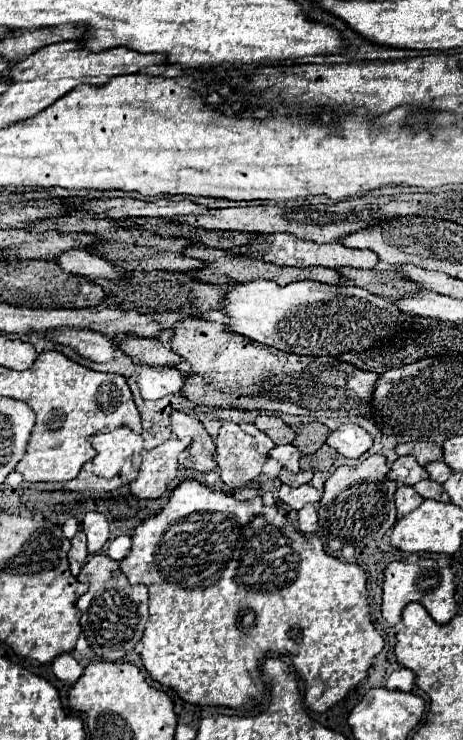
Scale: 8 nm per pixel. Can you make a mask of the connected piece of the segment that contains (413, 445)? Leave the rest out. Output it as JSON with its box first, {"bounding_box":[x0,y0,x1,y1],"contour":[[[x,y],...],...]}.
{"bounding_box":[397,441,443,465],"contour":[[[411,441],[411,443],[401,443],[397,445],[397,455],[413,455],[421,465],[427,465],[431,461],[441,461],[443,451],[439,445],[429,443],[429,441]]]}

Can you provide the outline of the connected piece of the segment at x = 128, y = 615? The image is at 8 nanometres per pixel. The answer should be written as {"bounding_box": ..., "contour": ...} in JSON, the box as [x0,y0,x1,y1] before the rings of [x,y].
{"bounding_box":[79,555,147,661],"contour":[[[89,555],[85,567],[79,573],[79,581],[89,583],[89,591],[79,597],[81,629],[97,657],[105,661],[119,661],[141,639],[147,621],[147,587],[131,585],[119,571],[119,565],[107,555]]]}

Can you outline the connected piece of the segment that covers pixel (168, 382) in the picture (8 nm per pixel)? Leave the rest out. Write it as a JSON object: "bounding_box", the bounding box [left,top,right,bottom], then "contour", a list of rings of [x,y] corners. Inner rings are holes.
{"bounding_box":[137,365,187,399],"contour":[[[137,365],[137,381],[143,399],[159,399],[165,395],[181,393],[187,377],[179,373],[175,367],[149,367]]]}

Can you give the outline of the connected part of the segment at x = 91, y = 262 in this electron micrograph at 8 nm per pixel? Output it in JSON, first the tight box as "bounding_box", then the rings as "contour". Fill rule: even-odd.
{"bounding_box":[57,249,131,279],"contour":[[[71,249],[65,251],[57,263],[69,271],[69,273],[79,273],[87,279],[123,279],[123,275],[129,275],[131,271],[119,271],[107,263],[107,259],[101,259],[95,253],[89,253],[85,249]]]}

